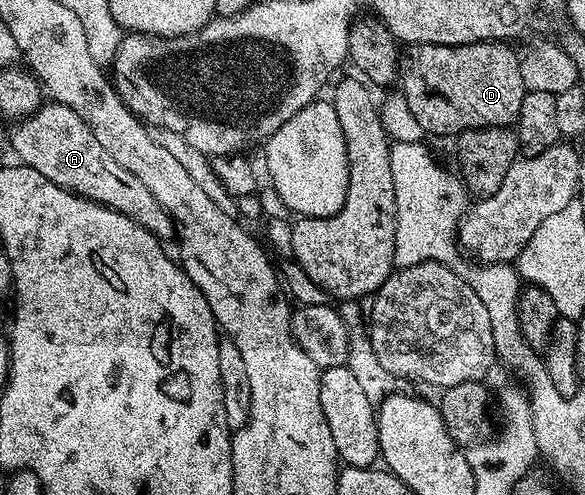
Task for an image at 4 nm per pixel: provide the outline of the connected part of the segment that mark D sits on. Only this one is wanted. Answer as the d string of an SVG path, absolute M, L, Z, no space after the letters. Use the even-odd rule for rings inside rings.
M489 41L461 47L413 43L403 48L398 87L425 133L455 137L466 129L515 124L525 88L521 56L508 47L504 41Z

